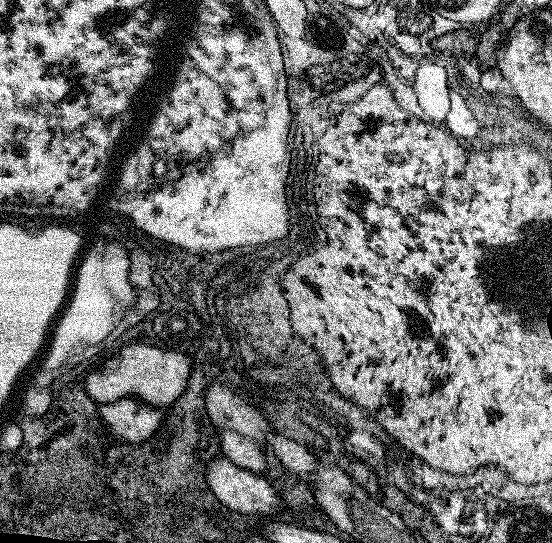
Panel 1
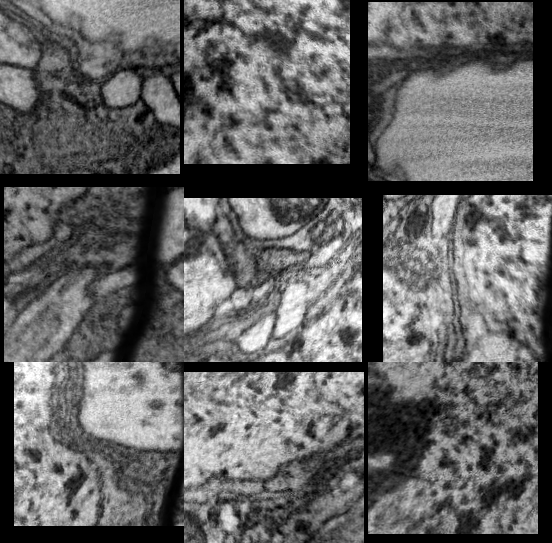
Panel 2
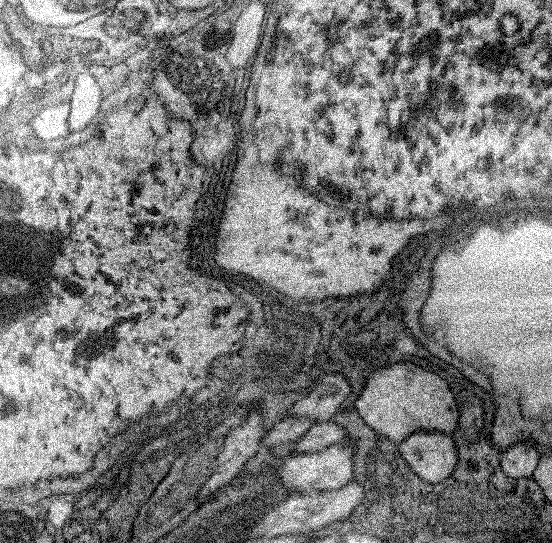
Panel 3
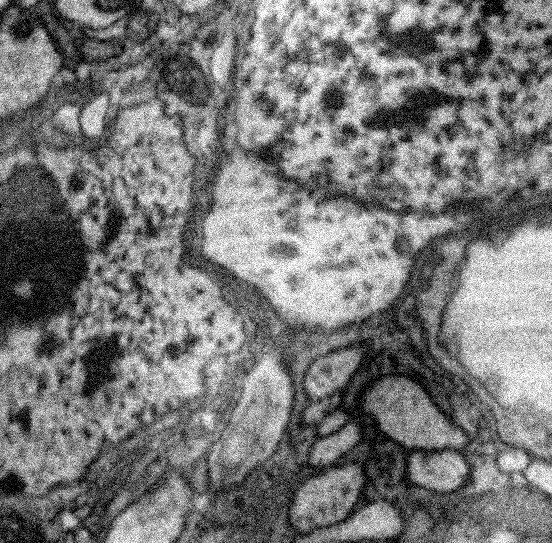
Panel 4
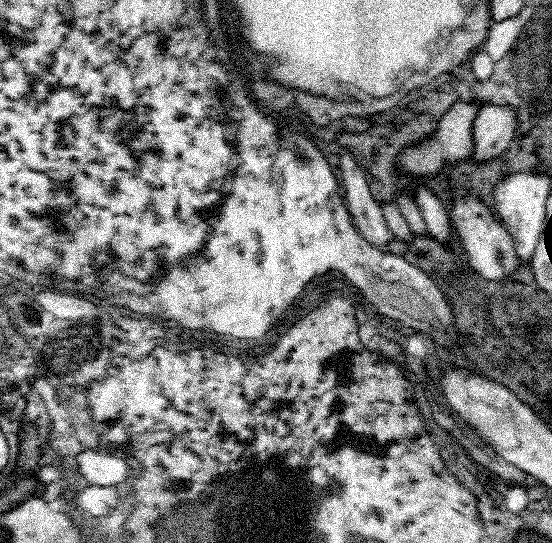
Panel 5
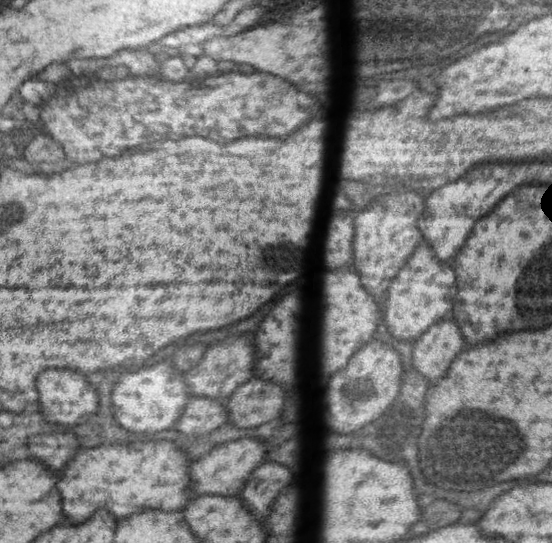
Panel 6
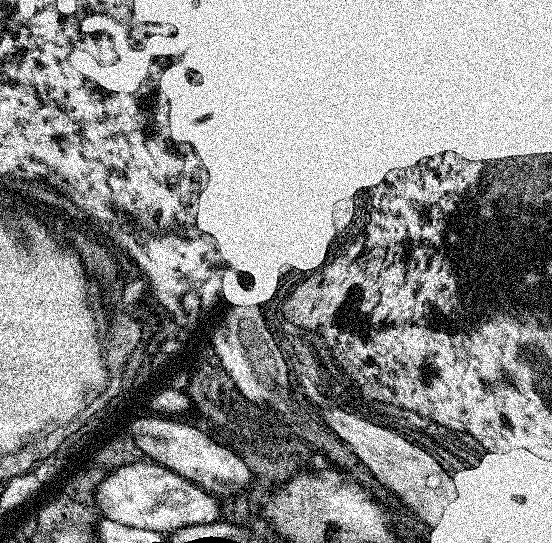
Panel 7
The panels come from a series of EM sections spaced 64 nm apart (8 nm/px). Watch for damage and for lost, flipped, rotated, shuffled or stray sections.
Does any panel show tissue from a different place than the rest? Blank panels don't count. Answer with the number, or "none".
6

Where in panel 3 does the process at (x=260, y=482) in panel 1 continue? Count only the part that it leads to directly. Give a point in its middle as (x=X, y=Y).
(x=330, y=470)

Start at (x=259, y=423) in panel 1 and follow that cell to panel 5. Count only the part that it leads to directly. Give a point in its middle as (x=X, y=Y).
(x=368, y=214)

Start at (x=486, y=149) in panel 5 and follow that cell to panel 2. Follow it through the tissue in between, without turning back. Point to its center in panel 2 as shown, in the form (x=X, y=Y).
(x=15, y=87)

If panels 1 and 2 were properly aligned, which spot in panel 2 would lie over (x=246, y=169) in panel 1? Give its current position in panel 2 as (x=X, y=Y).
(x=129, y=368)

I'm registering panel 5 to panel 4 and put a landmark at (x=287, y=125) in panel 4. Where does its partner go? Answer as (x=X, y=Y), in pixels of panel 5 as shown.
(x=138, y=239)

